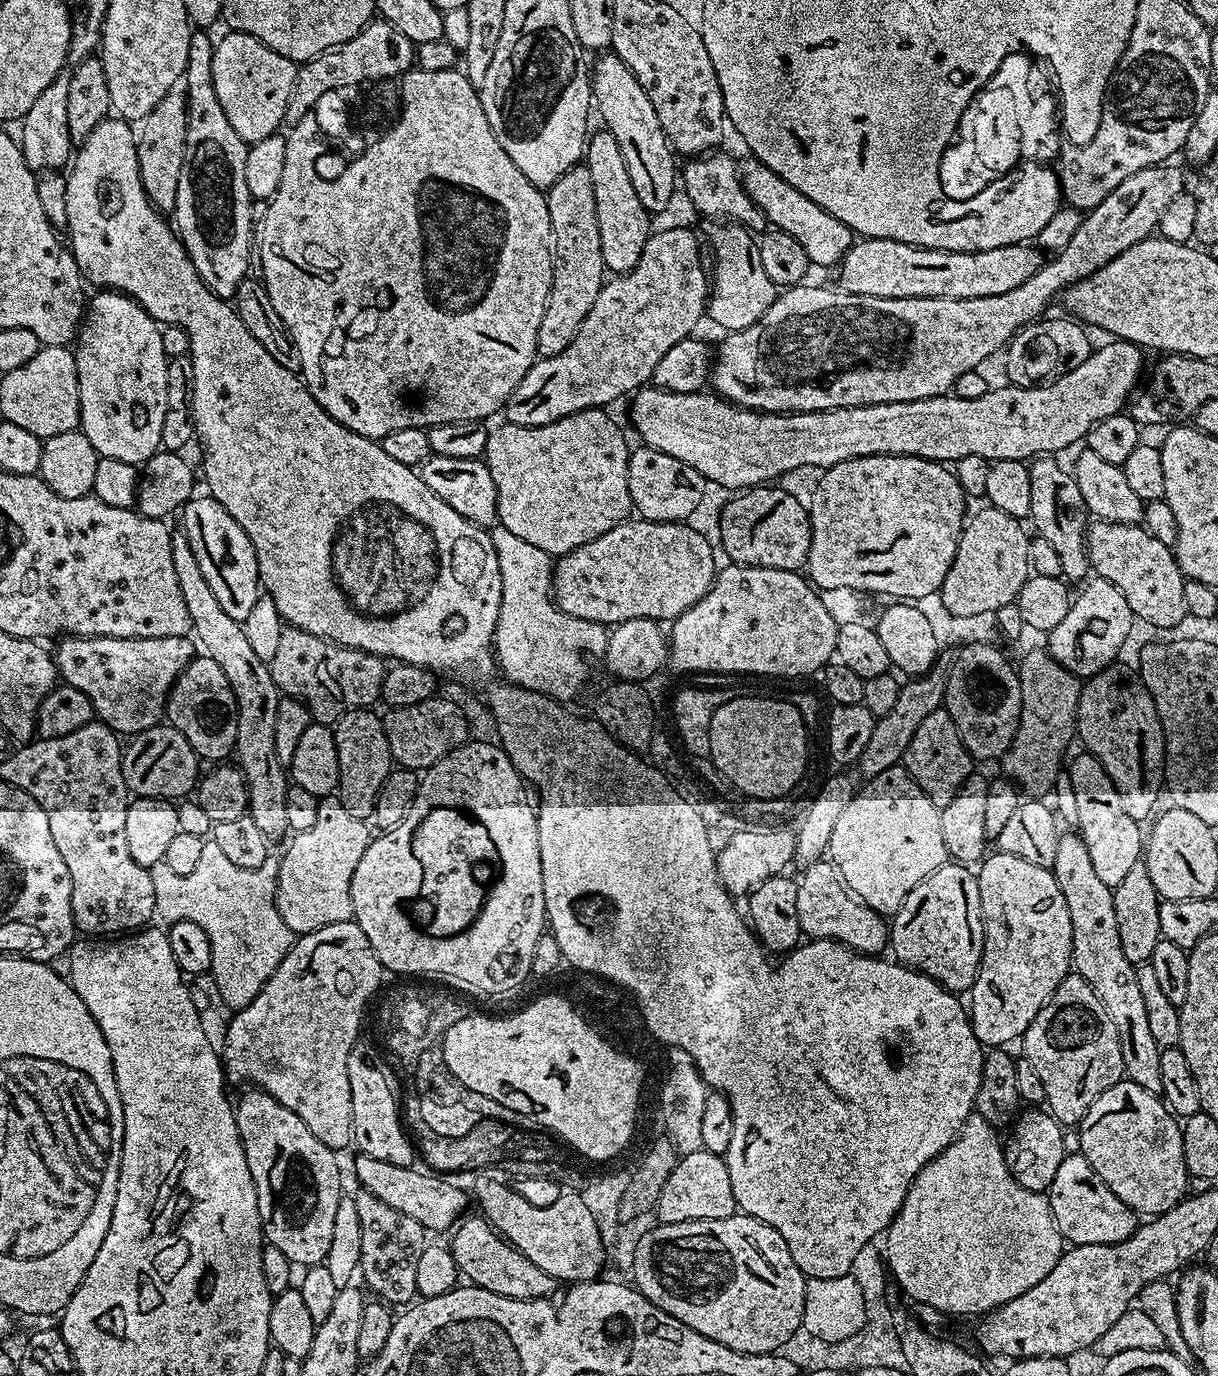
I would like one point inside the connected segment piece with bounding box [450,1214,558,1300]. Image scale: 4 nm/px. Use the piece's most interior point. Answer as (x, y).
(485, 1258)

